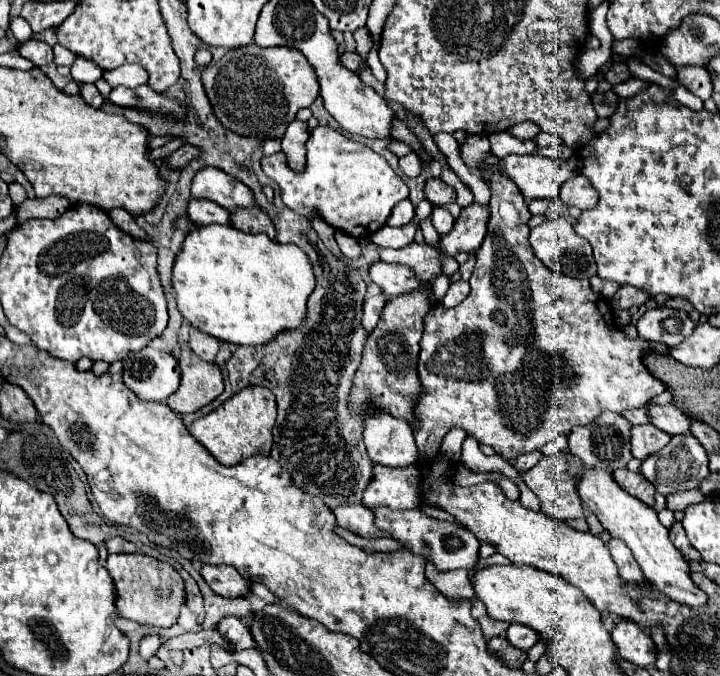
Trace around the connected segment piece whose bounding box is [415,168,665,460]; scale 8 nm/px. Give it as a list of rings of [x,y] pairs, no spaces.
[[[491,168],[489,172],[491,172],[489,188],[493,192],[493,196],[491,196],[491,218],[487,224],[487,236],[485,236],[481,248],[477,250],[477,264],[475,264],[473,274],[471,274],[471,294],[455,308],[443,308],[441,304],[437,304],[425,316],[425,330],[423,330],[421,352],[419,352],[419,378],[421,378],[425,394],[421,396],[417,410],[415,410],[417,420],[419,420],[417,430],[415,430],[415,440],[417,440],[421,460],[437,456],[443,436],[453,426],[463,428],[479,444],[491,444],[503,458],[515,458],[515,456],[525,454],[525,452],[541,450],[547,442],[551,442],[555,436],[559,436],[561,430],[571,430],[573,426],[585,426],[585,424],[593,422],[593,418],[597,418],[605,410],[623,412],[629,408],[641,408],[651,398],[665,392],[665,384],[661,380],[657,380],[655,376],[651,376],[651,372],[643,364],[643,356],[651,350],[651,344],[643,338],[627,338],[617,328],[611,308],[605,304],[605,298],[601,294],[593,292],[587,278],[569,278],[563,274],[553,274],[553,270],[545,268],[545,264],[535,258],[535,254],[527,242],[527,236],[529,236],[527,222],[529,222],[531,214],[527,210],[523,194],[519,192],[517,184],[513,180],[509,180],[507,174],[503,174],[495,168]]]

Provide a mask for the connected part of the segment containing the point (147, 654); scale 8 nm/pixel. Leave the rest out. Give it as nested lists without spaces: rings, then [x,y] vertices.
[[[145,636],[145,638],[141,640],[141,656],[143,656],[145,660],[153,658],[159,648],[161,648],[161,638],[159,638],[159,636]]]

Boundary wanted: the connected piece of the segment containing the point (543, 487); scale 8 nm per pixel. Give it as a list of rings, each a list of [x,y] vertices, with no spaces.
[[[559,454],[555,458],[541,458],[531,470],[519,474],[521,480],[527,484],[531,492],[539,498],[543,510],[555,518],[555,520],[571,520],[571,518],[585,518],[585,510],[581,504],[581,498],[577,494],[577,480],[567,474],[565,468],[565,456]]]

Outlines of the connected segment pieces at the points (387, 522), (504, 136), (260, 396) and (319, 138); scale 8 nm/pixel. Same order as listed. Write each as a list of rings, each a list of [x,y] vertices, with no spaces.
[[[373,508],[373,514],[375,514],[375,526],[381,532],[387,532],[387,534],[391,534],[397,540],[405,540],[409,544],[411,552],[415,552],[415,554],[419,554],[423,558],[431,558],[439,572],[457,570],[457,568],[471,570],[473,564],[477,562],[479,540],[465,528],[459,528],[455,524],[429,518],[419,508],[417,510],[403,510],[403,512],[391,512],[391,510],[385,510],[385,508]]]
[[[509,132],[491,134],[489,142],[491,142],[491,152],[499,158],[503,158],[507,154],[531,154],[537,148],[535,140],[519,140],[515,136],[511,136]]]
[[[243,388],[211,414],[195,420],[189,432],[225,466],[239,464],[253,454],[269,454],[271,428],[275,424],[275,398],[267,388]]]
[[[317,126],[311,130],[305,172],[291,172],[283,152],[265,156],[261,164],[263,172],[281,186],[283,202],[291,210],[307,218],[313,210],[319,210],[327,224],[355,238],[367,238],[379,230],[387,222],[393,206],[409,196],[407,184],[393,172],[383,156],[375,154],[361,142],[345,138],[329,126]]]

